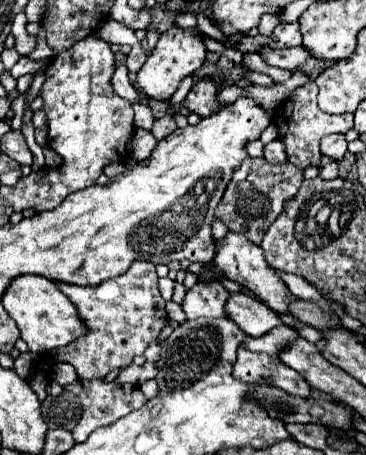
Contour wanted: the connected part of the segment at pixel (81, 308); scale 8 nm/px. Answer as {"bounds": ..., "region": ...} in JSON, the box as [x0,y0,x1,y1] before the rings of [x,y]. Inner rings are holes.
{"bounds":[37,261,167,379],"region":[[[133,261],[131,269],[125,275],[111,279],[111,299],[103,301],[97,297],[97,287],[73,287],[69,283],[57,281],[61,293],[69,297],[69,301],[77,307],[79,319],[85,321],[83,325],[89,329],[83,337],[71,341],[65,347],[53,349],[45,353],[37,363],[37,369],[49,377],[51,365],[55,363],[71,363],[77,369],[79,379],[103,379],[111,371],[119,371],[131,365],[133,357],[143,355],[143,351],[159,341],[161,329],[167,325],[167,311],[165,301],[157,287],[157,271],[155,265],[149,261]]]}

